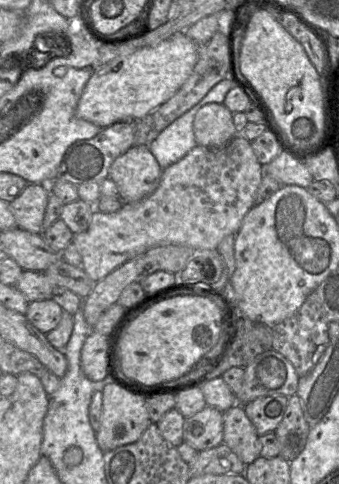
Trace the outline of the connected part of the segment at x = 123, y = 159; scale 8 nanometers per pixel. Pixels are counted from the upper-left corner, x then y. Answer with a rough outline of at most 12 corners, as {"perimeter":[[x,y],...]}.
{"perimeter":[[134,145],[108,178],[123,204],[158,188],[162,171],[148,146]]}

